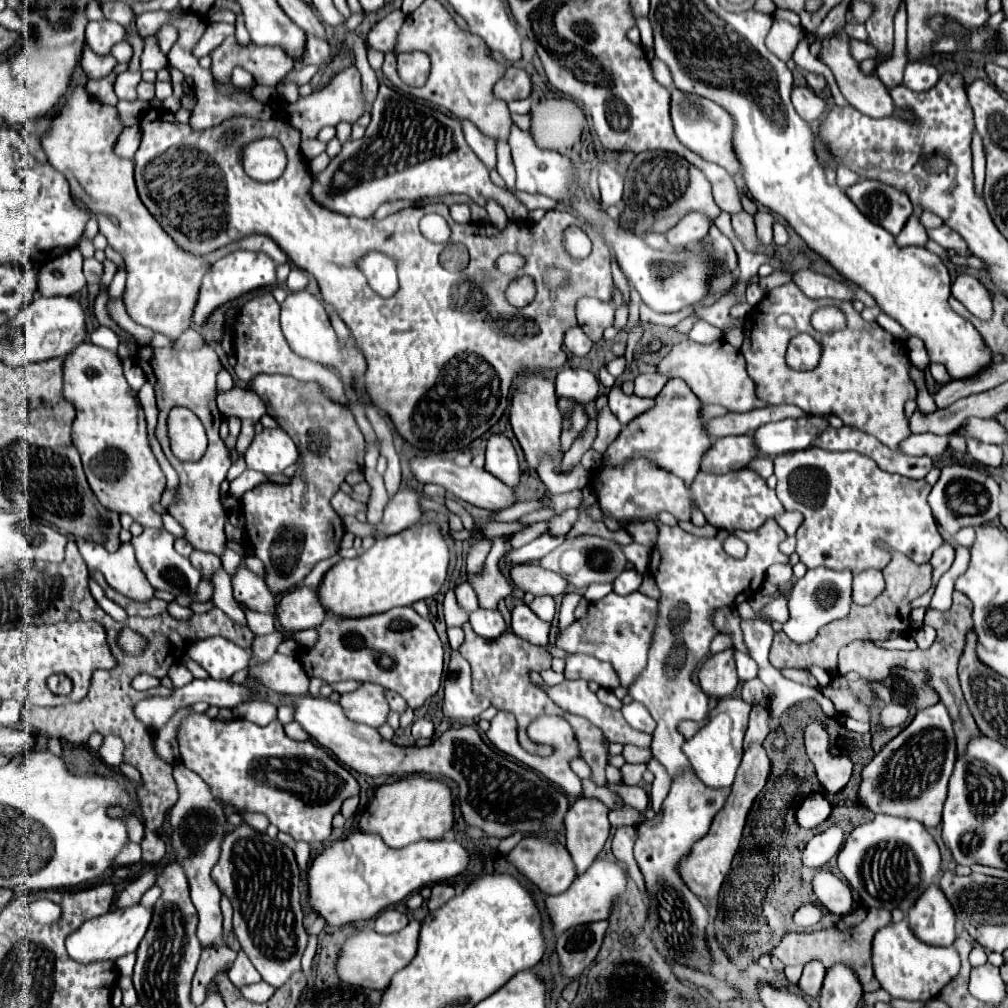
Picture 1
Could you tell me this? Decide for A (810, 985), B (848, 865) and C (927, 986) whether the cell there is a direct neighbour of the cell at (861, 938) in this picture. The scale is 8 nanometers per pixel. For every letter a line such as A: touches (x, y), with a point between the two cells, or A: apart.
A: touches (816, 960)
B: touches (880, 907)
C: touches (871, 954)

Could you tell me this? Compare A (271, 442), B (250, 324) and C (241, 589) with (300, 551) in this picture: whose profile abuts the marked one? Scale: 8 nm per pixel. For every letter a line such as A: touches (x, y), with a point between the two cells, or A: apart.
A: touches (292, 438)
B: touches (303, 381)
C: touches (268, 589)

